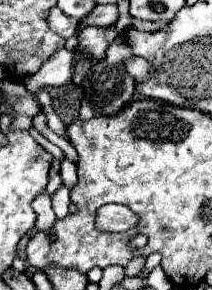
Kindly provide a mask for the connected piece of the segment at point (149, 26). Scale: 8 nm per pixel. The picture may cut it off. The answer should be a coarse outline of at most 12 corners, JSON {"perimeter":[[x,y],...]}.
{"perimeter":[[133,19],[133,27],[141,31],[159,31],[165,22],[143,21]]}

